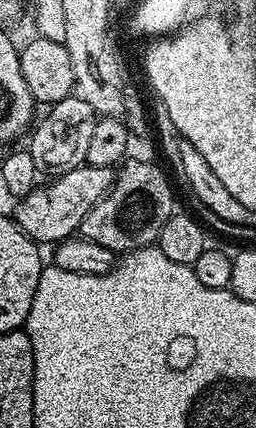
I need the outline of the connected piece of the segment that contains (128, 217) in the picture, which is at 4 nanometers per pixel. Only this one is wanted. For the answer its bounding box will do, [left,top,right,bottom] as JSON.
[79,160,174,252]

